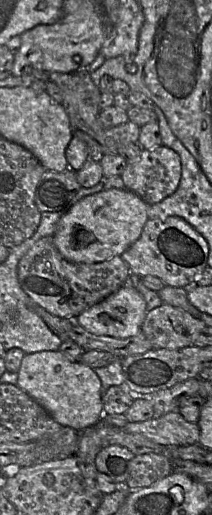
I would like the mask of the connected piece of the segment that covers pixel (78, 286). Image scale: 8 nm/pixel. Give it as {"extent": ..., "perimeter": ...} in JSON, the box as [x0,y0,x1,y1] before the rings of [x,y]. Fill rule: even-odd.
{"extent":[18,236,130,318],"perimeter":[[[53,236],[39,239],[18,264],[18,280],[24,292],[35,304],[61,318],[77,317],[127,284],[130,274],[121,256],[99,263],[68,261],[57,250]]]}

